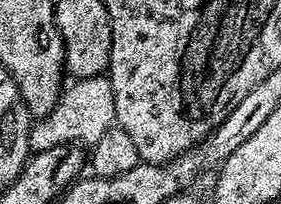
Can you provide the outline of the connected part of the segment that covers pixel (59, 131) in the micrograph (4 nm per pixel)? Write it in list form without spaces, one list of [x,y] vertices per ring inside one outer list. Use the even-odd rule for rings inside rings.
[[[108,76],[84,77],[72,82],[70,89],[66,88],[57,99],[57,105],[46,117],[40,118],[30,128],[29,148],[34,154],[47,151],[60,145],[80,145],[92,147],[103,135],[114,128],[115,95]]]

